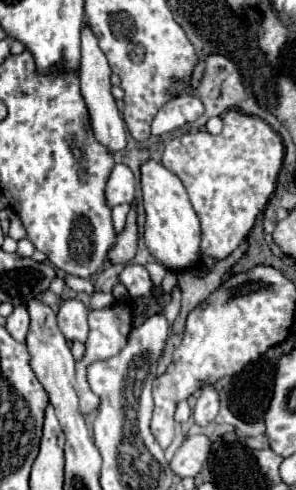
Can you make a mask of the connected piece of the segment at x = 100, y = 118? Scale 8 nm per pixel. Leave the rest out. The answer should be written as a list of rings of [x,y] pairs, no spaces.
[[[85,22],[81,26],[81,64],[79,64],[79,78],[81,78],[81,92],[85,98],[85,104],[89,108],[91,114],[91,128],[95,138],[105,144],[111,152],[123,150],[127,144],[127,132],[125,132],[125,124],[123,118],[119,116],[119,110],[115,106],[115,98],[111,94],[111,68],[107,62],[107,56],[103,54],[103,50],[97,44],[97,36],[93,34],[91,26]]]

